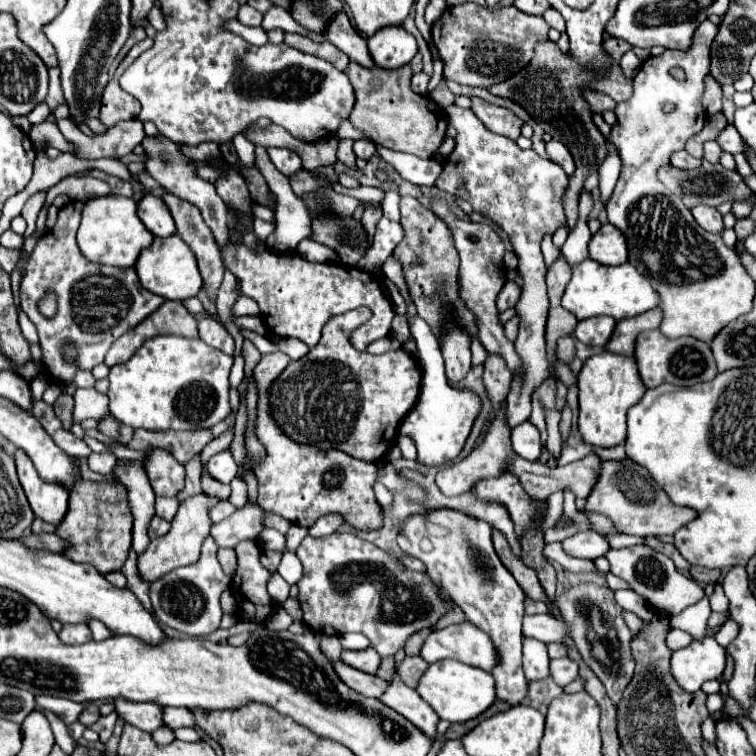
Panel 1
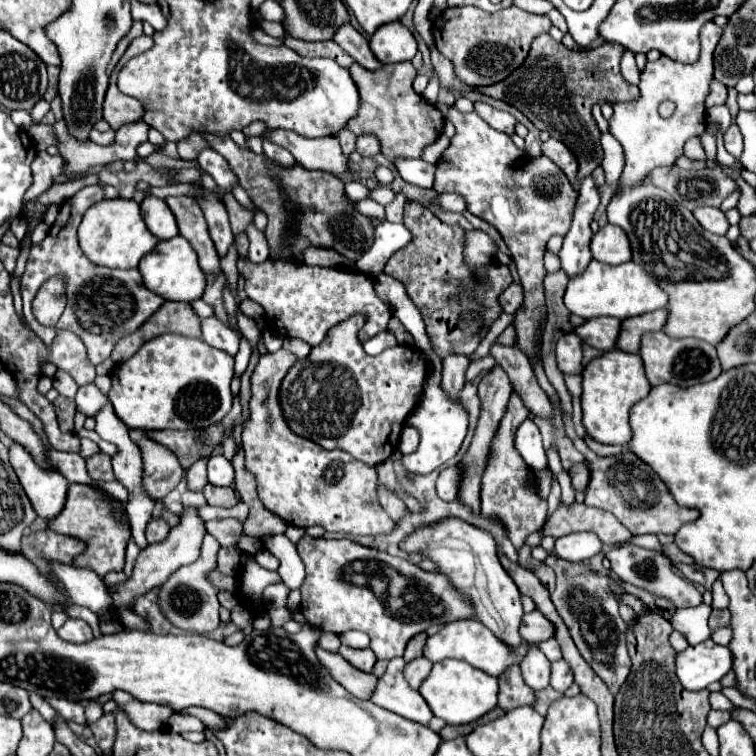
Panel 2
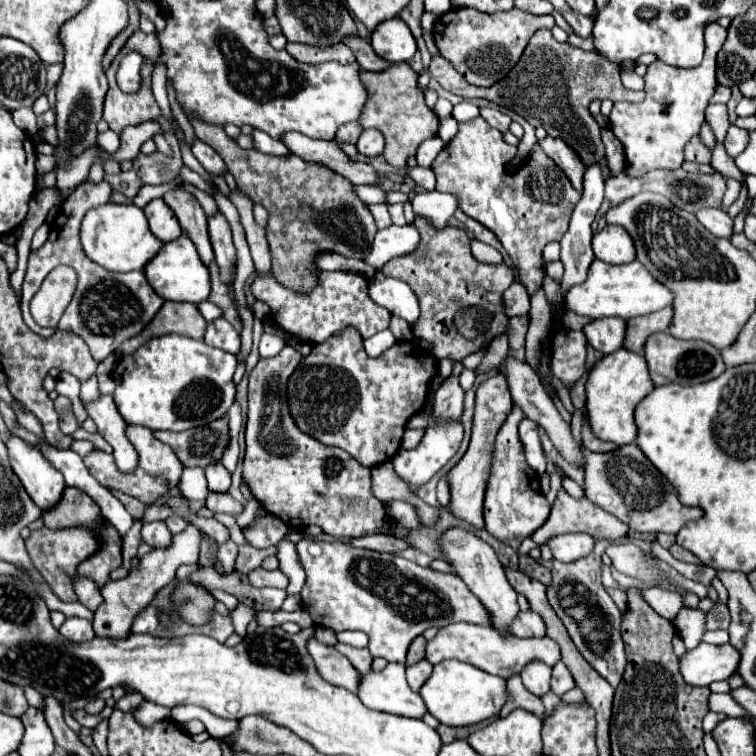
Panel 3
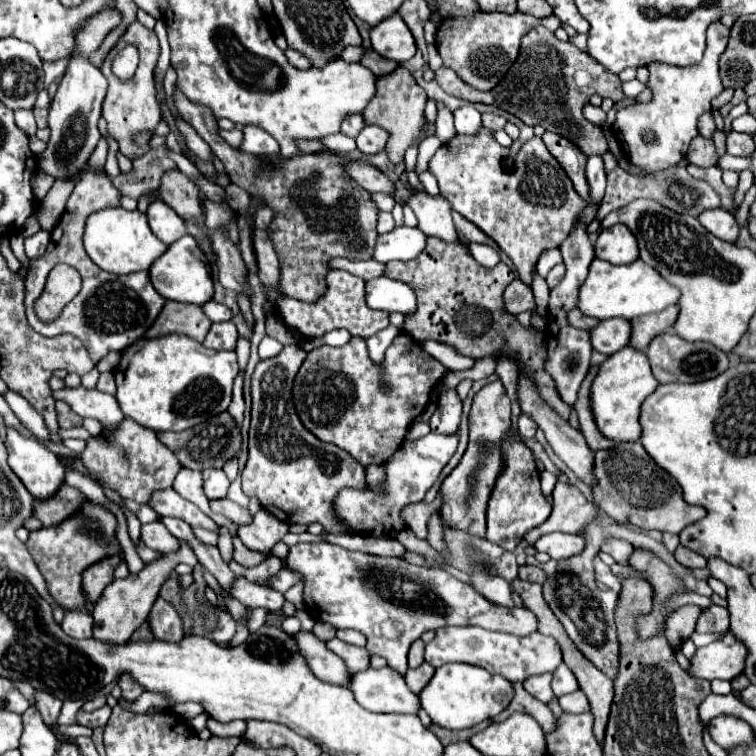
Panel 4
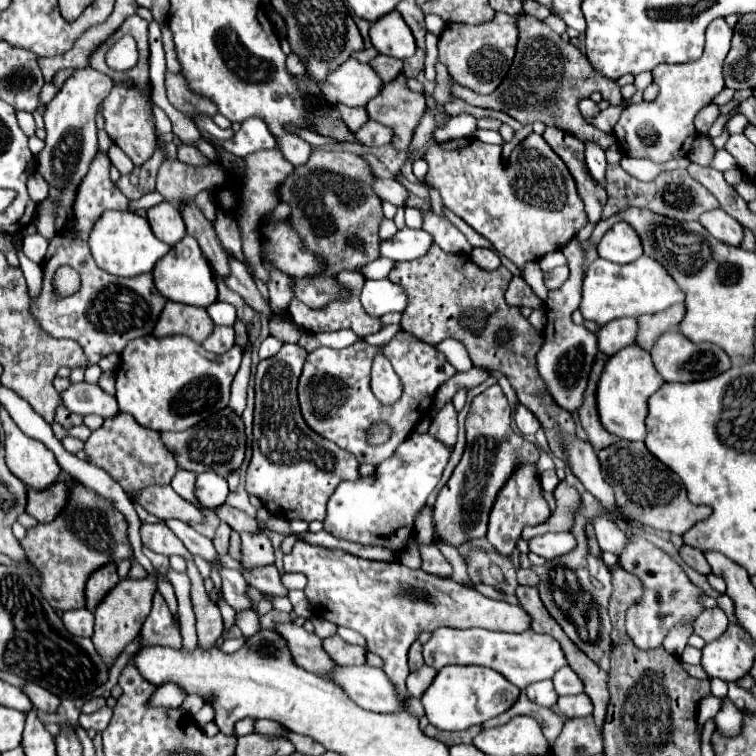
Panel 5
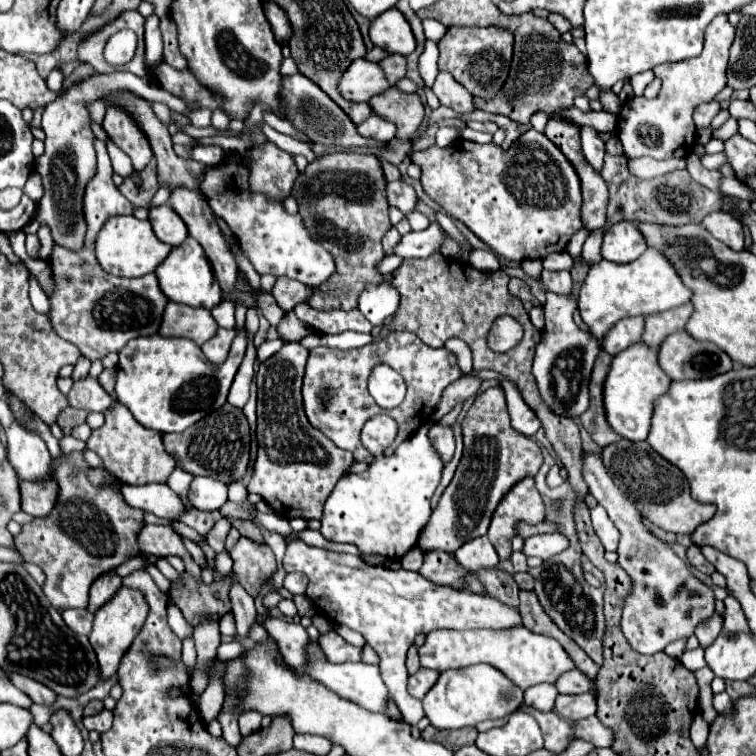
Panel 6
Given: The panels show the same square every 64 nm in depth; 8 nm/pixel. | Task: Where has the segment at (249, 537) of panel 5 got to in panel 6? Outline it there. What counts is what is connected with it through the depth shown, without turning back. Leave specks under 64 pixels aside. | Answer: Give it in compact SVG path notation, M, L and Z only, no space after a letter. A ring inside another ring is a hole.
M242 536L228 554L234 560L238 582L248 590L250 596L256 596L262 588L262 582L276 572L276 558L268 544L254 544Z

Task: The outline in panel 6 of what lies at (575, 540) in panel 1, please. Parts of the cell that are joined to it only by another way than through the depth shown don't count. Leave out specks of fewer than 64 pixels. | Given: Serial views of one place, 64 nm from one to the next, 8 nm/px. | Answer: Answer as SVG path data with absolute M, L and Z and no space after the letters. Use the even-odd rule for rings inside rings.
M560 532L530 536L524 542L524 554L526 556L538 556L542 560L552 558L552 556L560 554L566 548L568 548L568 538L564 534L560 536Z

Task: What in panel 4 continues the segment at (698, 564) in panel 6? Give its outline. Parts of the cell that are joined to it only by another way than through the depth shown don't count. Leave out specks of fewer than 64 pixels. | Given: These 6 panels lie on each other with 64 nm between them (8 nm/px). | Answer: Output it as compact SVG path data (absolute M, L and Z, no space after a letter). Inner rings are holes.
M678 546L676 552L674 552L674 558L682 564L682 566L688 566L688 568L704 568L706 566L706 560L700 558L696 552L684 548L684 546Z

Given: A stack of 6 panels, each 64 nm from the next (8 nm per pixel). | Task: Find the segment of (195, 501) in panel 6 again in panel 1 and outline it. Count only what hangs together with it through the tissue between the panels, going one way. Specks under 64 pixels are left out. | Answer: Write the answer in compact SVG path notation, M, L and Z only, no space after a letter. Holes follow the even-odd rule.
M222 450L218 454L214 454L210 460L208 460L208 472L210 476L214 476L216 480L224 482L224 484L230 484L230 480L236 476L238 472L238 466L234 462L234 456L230 450Z

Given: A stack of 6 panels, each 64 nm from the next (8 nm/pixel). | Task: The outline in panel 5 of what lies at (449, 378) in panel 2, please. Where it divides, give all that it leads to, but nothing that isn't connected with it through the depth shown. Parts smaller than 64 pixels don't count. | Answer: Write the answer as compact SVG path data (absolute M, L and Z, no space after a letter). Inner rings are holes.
M450 400L434 416L428 434L436 436L438 440L444 440L444 444L456 444L456 432L458 432L458 412Z

